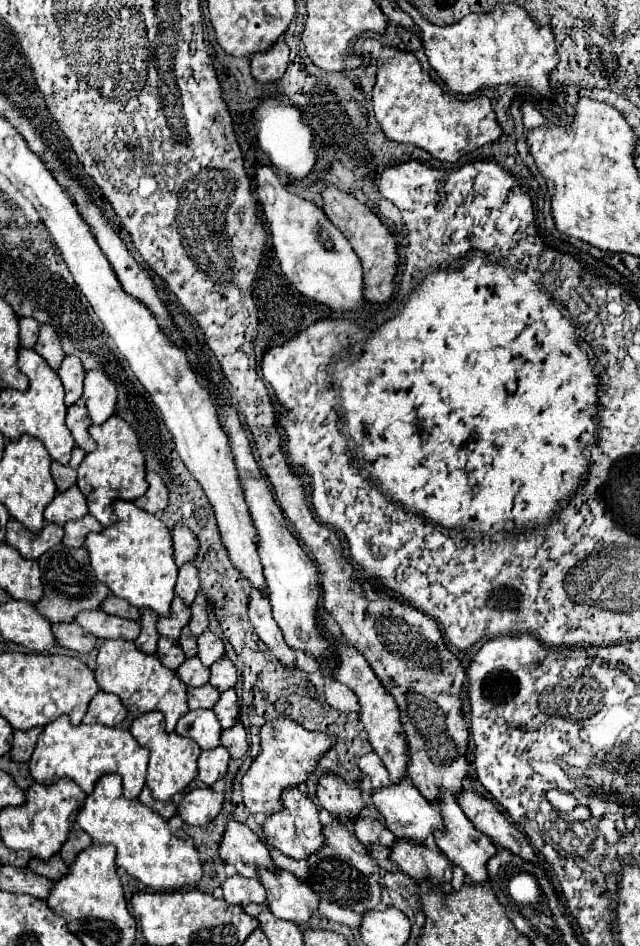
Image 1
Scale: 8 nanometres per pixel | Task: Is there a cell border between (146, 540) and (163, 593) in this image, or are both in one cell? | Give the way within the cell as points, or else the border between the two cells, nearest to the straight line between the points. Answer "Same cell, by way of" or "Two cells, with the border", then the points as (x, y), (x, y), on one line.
Same cell, by way of (160, 585)

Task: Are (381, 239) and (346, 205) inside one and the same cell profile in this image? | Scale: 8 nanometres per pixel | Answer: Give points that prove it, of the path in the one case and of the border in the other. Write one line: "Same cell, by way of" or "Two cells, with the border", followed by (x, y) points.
Same cell, by way of (362, 227)

